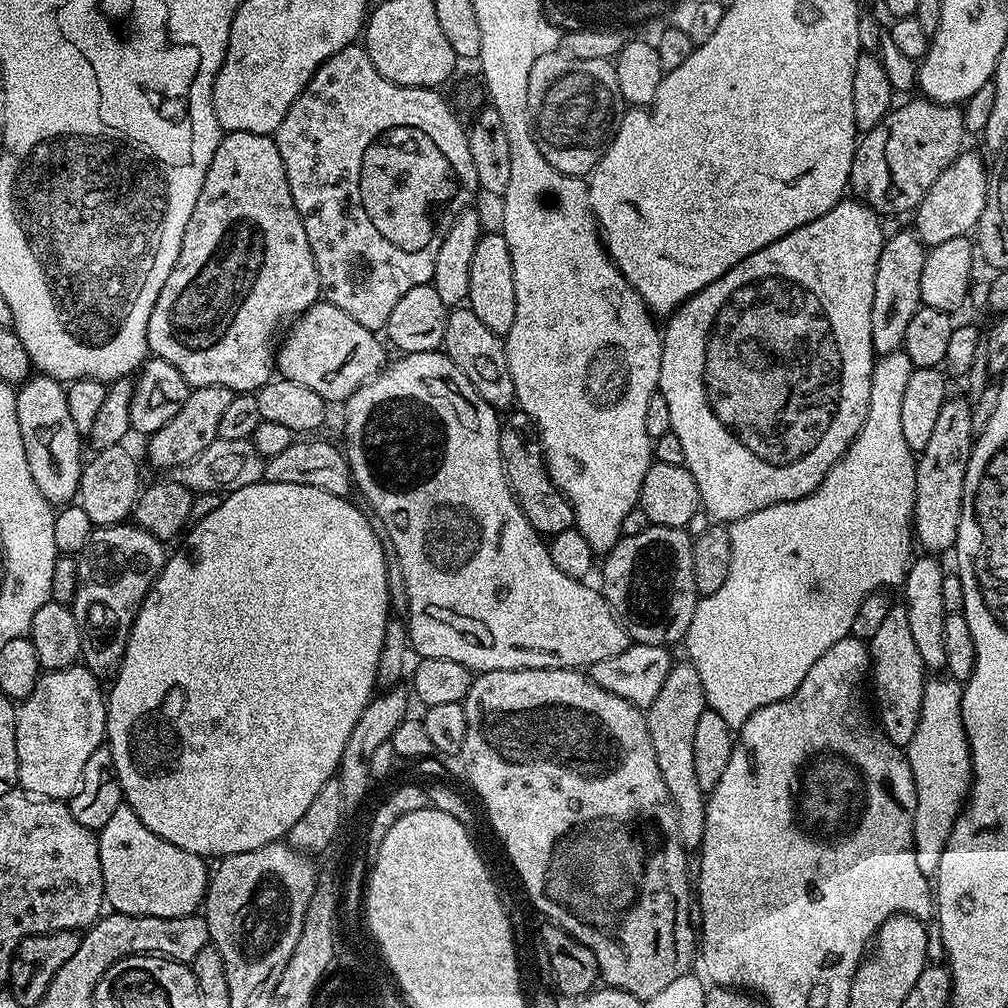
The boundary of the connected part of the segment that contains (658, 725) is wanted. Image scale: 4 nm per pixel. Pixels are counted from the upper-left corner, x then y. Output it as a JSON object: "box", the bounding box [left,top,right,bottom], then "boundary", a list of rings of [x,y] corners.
{"box":[646,662,706,849],"boundary":[[[691,662],[673,663],[658,698],[646,710],[650,742],[654,742],[654,758],[658,758],[658,770],[662,770],[662,782],[670,790],[674,802],[680,843],[685,849],[699,849],[704,841],[706,826],[706,794],[698,786],[698,777],[694,771],[694,730],[698,727],[698,718],[702,718],[706,701],[702,690],[702,678]]]}

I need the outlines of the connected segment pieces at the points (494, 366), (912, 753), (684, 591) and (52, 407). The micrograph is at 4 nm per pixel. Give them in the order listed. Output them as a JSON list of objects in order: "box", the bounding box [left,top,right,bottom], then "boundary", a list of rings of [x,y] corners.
[{"box":[442,306,516,410],"boundary":[[[456,306],[449,311],[442,351],[451,358],[454,366],[458,366],[458,370],[462,370],[462,374],[466,374],[466,378],[470,378],[470,386],[474,386],[476,393],[490,407],[503,410],[516,404],[514,378],[510,378],[503,339],[496,336],[494,330],[489,330],[472,308]]]},{"box":[906,679,972,878],"boundary":[[[929,679],[925,683],[918,730],[914,730],[914,738],[906,745],[908,765],[916,783],[916,809],[912,815],[912,853],[914,858],[918,858],[918,870],[922,870],[922,874],[929,878],[935,877],[938,862],[942,862],[942,850],[946,850],[946,842],[957,816],[962,811],[972,781],[972,752],[968,748],[968,736],[964,732],[960,713],[962,684],[959,680],[943,679]]]},{"box":[603,524,698,646],"boundary":[[[653,524],[642,530],[642,534],[621,536],[603,557],[604,598],[635,643],[672,646],[675,640],[683,641],[687,637],[690,618],[694,618],[698,599],[694,562],[691,561],[692,544],[693,537],[683,527],[667,528],[664,525]]]},{"box":[16,374,82,506],"boundary":[[[43,374],[29,375],[28,379],[19,385],[16,393],[16,413],[18,414],[18,430],[22,430],[22,446],[26,446],[26,462],[30,462],[30,474],[38,490],[53,506],[64,506],[75,501],[76,491],[80,488],[80,440],[82,433],[74,426],[70,419],[70,406],[66,406],[66,388],[61,381]]]}]

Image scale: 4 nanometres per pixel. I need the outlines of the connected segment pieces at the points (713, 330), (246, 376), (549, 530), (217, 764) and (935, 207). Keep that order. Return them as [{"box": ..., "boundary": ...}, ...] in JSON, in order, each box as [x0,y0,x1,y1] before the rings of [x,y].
[{"box":[658,198,884,522],"boundary":[[[845,198],[839,204],[835,204],[829,212],[822,214],[822,218],[814,218],[814,222],[810,222],[790,234],[786,234],[786,238],[778,238],[778,242],[770,242],[770,246],[762,246],[762,250],[750,254],[750,258],[742,258],[742,262],[738,262],[738,266],[734,266],[729,272],[722,274],[722,278],[710,282],[710,286],[698,290],[698,294],[691,296],[685,304],[681,304],[675,312],[667,317],[666,323],[668,325],[663,325],[662,328],[664,345],[662,346],[662,366],[660,367],[660,387],[658,391],[662,394],[662,398],[666,398],[666,407],[670,409],[672,432],[678,434],[678,439],[682,442],[683,466],[688,468],[690,474],[693,475],[694,482],[698,486],[698,494],[700,495],[703,511],[707,512],[713,521],[731,522],[733,520],[741,520],[758,510],[766,510],[766,506],[774,506],[775,504],[790,502],[791,500],[801,500],[806,494],[810,494],[820,485],[822,480],[826,478],[828,471],[834,466],[834,462],[838,462],[838,458],[848,449],[850,442],[854,442],[858,430],[862,430],[862,422],[866,422],[866,410],[870,404],[872,368],[878,359],[878,354],[874,350],[874,342],[872,341],[870,322],[872,321],[872,311],[874,310],[874,274],[878,270],[878,258],[884,249],[884,240],[879,230],[880,219],[881,217],[868,205],[861,204],[855,198]]]},{"box":[148,132,321,394],"boundary":[[[249,132],[227,133],[221,139],[218,150],[214,150],[214,158],[206,170],[206,182],[202,182],[202,194],[198,194],[194,214],[190,214],[190,222],[186,222],[178,262],[174,262],[174,270],[170,270],[170,278],[166,278],[166,286],[162,286],[162,294],[158,294],[158,302],[154,302],[154,310],[150,314],[148,323],[149,353],[153,357],[170,362],[170,366],[174,366],[174,370],[178,370],[178,374],[182,374],[182,378],[186,378],[186,382],[192,388],[226,386],[233,394],[252,394],[273,379],[274,341],[277,339],[278,333],[289,322],[301,316],[311,304],[317,303],[321,296],[320,279],[314,262],[314,254],[310,250],[310,242],[306,238],[302,218],[294,206],[294,198],[290,194],[282,154],[278,154],[275,139],[271,135],[263,136]]]},{"box":[500,410,576,538],"boundary":[[[519,410],[513,411],[512,414],[513,416],[506,420],[507,426],[500,429],[500,453],[504,459],[504,473],[508,475],[508,485],[512,487],[518,506],[522,514],[526,514],[533,530],[544,538],[557,536],[562,534],[562,530],[571,528],[576,523],[572,503],[558,490],[558,486],[554,486],[548,468],[544,465],[542,449],[530,431],[528,417]]]},{"box":[106,482,390,858],"boundary":[[[267,482],[242,486],[238,490],[227,493],[216,510],[210,511],[210,514],[196,522],[194,526],[189,527],[183,537],[183,540],[185,539],[184,545],[173,556],[171,553],[165,559],[164,569],[160,571],[159,578],[152,583],[152,589],[148,591],[147,598],[144,599],[138,610],[136,621],[130,630],[126,654],[122,658],[120,669],[116,671],[116,675],[111,681],[111,684],[113,683],[112,689],[109,687],[106,692],[108,706],[106,747],[114,754],[114,766],[120,779],[120,791],[123,799],[134,810],[134,814],[138,814],[138,818],[142,818],[142,822],[146,822],[146,826],[150,826],[150,830],[154,830],[154,834],[158,834],[158,838],[166,838],[166,842],[170,842],[174,846],[182,846],[182,850],[190,850],[190,854],[198,854],[205,858],[211,858],[211,856],[223,858],[242,854],[246,850],[258,850],[267,844],[283,841],[294,826],[294,822],[298,822],[298,818],[302,818],[302,814],[306,814],[306,809],[310,806],[310,802],[314,802],[318,790],[322,790],[322,786],[326,786],[326,782],[337,775],[342,750],[346,750],[346,741],[349,740],[354,725],[358,723],[358,718],[362,718],[362,710],[366,710],[369,700],[377,691],[378,662],[382,654],[382,642],[386,638],[386,628],[390,619],[386,561],[383,557],[382,543],[379,542],[377,535],[370,530],[368,516],[365,513],[360,513],[350,501],[351,499],[338,494],[327,493],[326,490],[319,489],[318,486],[280,485]]]},{"box":[914,151,990,246],"boundary":[[[961,151],[938,178],[934,178],[934,186],[926,190],[926,194],[914,209],[916,225],[914,231],[916,237],[925,246],[950,242],[950,238],[968,236],[980,223],[982,210],[988,201],[988,186],[990,172],[984,169],[984,160],[976,152]]]}]

